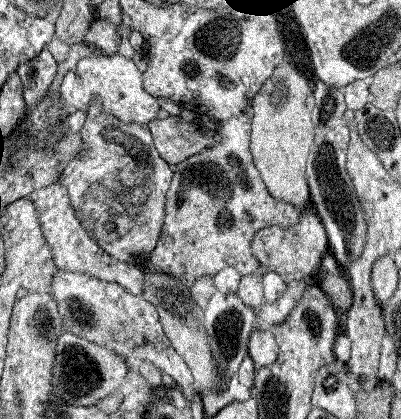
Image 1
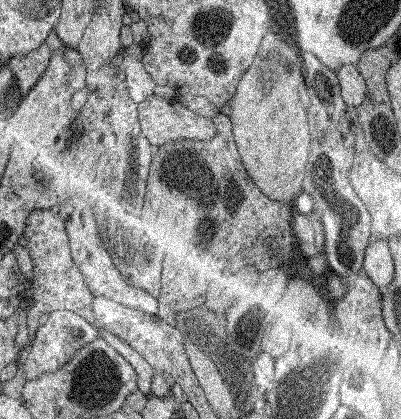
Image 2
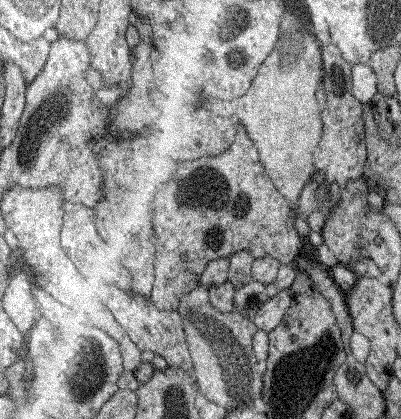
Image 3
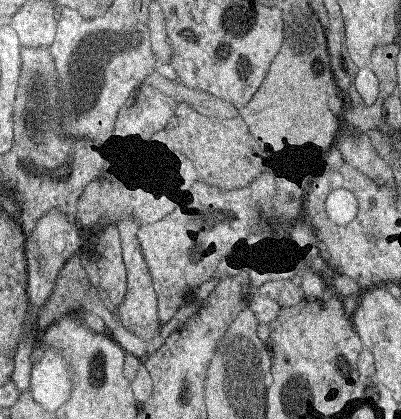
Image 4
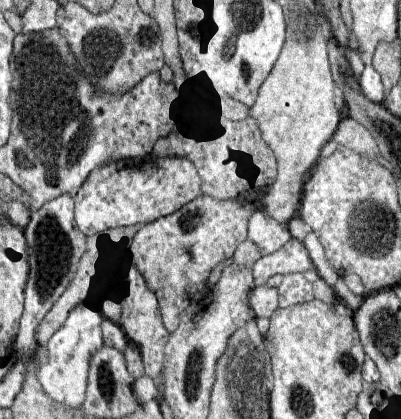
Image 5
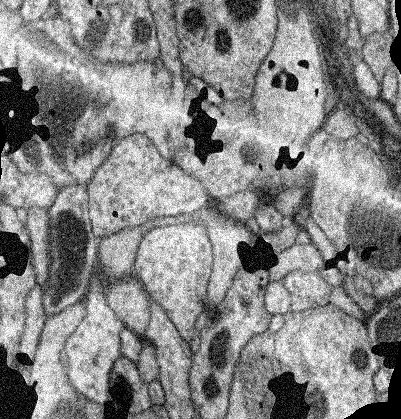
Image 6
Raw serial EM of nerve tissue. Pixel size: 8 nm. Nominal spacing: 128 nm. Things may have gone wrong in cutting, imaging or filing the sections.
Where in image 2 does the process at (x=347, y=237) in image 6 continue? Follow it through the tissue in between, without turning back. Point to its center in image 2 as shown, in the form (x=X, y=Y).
(x=378, y=265)

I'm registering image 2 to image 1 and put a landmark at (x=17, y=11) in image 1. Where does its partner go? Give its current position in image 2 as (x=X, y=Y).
(x=13, y=15)

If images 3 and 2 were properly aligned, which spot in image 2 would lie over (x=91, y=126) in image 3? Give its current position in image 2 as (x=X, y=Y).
(x=87, y=113)

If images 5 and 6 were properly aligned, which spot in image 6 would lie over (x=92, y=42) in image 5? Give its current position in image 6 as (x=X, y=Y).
(x=81, y=40)

